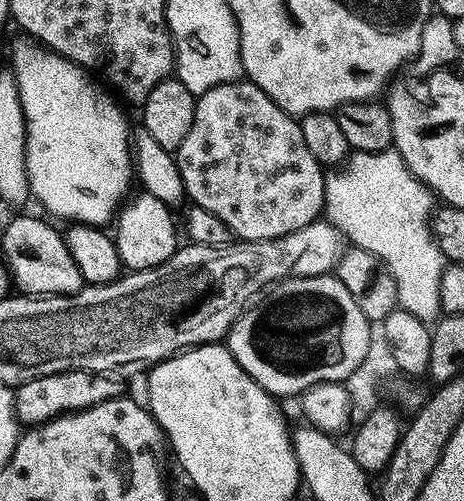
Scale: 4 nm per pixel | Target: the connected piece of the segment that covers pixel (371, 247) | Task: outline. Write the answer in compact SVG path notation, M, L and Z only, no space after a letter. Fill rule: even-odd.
M394 148L386 149L383 153L355 153L342 168L332 173L335 174L326 178L323 187L326 220L332 223L352 246L368 249L373 256L380 257L397 283L399 305L420 320L430 322L440 312L439 280L445 268L441 247L432 233L432 216L437 201L431 190L411 174L402 155Z

